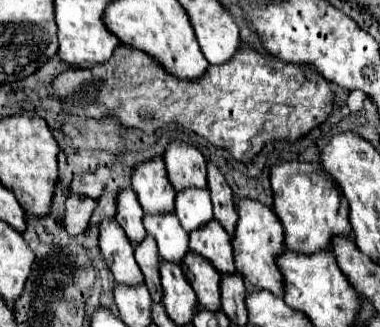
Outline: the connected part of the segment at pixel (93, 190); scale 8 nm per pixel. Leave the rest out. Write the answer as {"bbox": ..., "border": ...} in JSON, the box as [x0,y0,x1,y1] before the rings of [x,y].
{"bbox":[70,173,104,199],"border":[[[86,173],[72,181],[70,191],[76,195],[88,195],[92,199],[98,199],[104,193],[104,181],[100,181],[94,173]]]}

